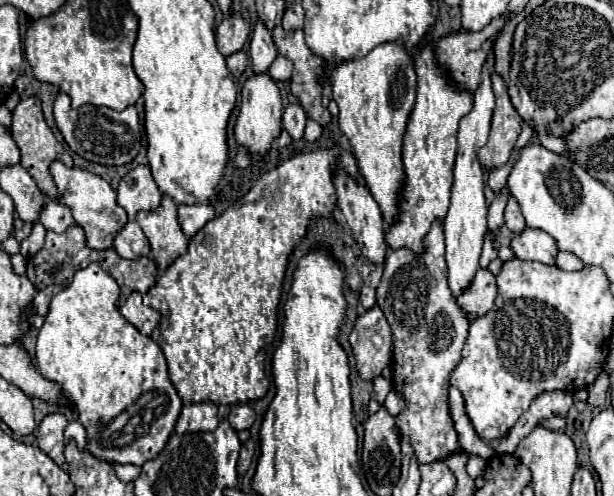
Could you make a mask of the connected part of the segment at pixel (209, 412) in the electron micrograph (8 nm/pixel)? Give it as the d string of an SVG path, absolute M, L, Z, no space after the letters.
M210 401L204 403L186 403L180 419L176 423L176 433L188 431L214 431L218 427L218 407Z

